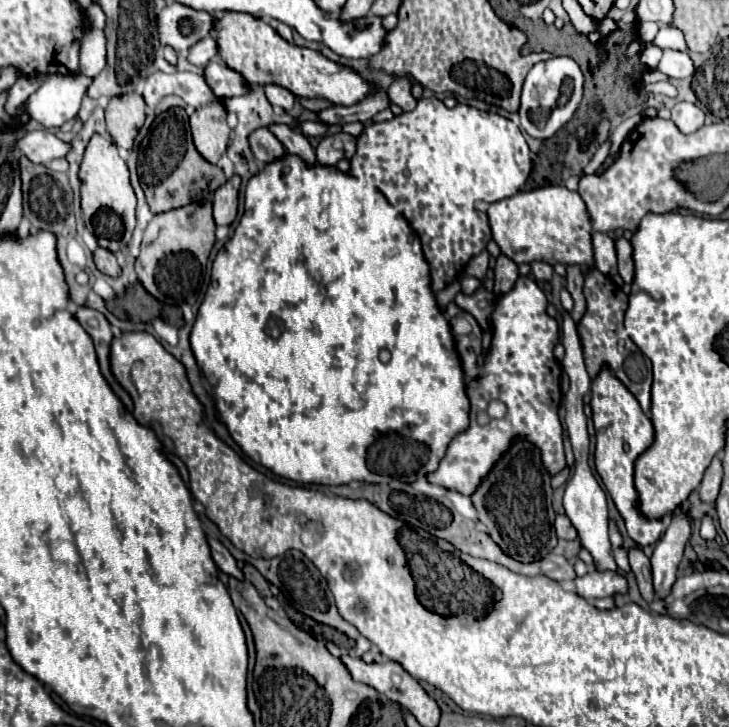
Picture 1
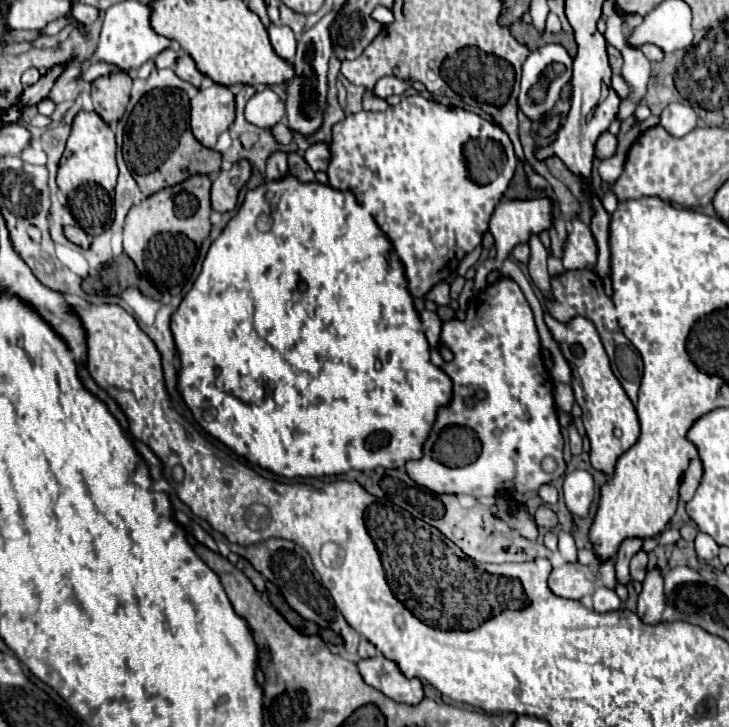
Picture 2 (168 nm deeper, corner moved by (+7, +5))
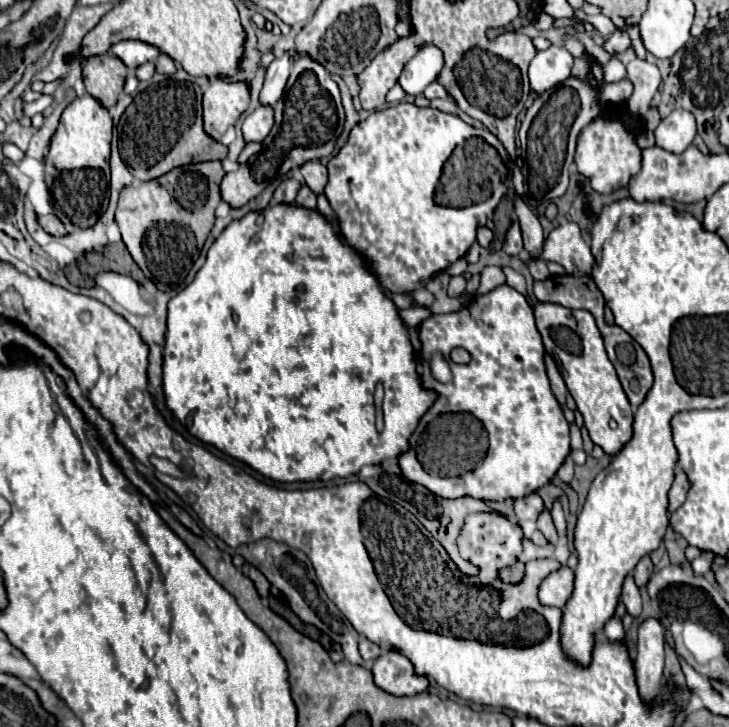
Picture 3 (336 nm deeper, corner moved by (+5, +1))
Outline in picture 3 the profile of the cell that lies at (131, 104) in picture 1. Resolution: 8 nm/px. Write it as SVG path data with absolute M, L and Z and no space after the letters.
M100 54L82 60L82 76L86 90L98 98L106 108L116 104L124 88L126 66L114 54Z

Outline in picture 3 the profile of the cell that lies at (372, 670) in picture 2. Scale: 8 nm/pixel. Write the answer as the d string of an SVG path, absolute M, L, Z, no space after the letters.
M396 650L378 656L372 674L376 686L394 696L414 696L428 688L428 678L416 674L412 662Z

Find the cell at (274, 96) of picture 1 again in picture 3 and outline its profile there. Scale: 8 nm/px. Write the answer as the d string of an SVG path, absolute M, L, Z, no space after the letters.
M258 106L242 124L244 142L262 142L272 130L274 114L270 106Z

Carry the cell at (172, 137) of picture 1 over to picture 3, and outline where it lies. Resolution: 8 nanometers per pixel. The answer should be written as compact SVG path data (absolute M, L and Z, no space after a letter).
M166 78L164 82L150 84L144 92L136 94L132 104L120 118L120 154L130 166L134 178L146 182L170 172L176 166L190 162L224 160L228 148L212 140L202 126L202 92L198 84L178 82Z

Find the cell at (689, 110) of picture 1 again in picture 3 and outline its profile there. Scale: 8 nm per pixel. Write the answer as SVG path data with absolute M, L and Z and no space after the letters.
M674 110L654 130L656 146L674 154L682 154L692 144L694 136L696 136L696 122L688 110Z

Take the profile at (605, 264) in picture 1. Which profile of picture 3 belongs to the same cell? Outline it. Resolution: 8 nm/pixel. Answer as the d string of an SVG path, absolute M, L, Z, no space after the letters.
M564 222L548 234L542 246L542 258L562 264L572 276L590 274L594 264L590 246L582 240L580 228L574 222Z

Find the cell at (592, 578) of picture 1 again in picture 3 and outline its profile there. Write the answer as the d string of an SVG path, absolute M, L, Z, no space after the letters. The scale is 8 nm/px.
M568 566L548 574L538 586L538 600L544 606L562 608L564 602L570 598L574 586L574 572Z

